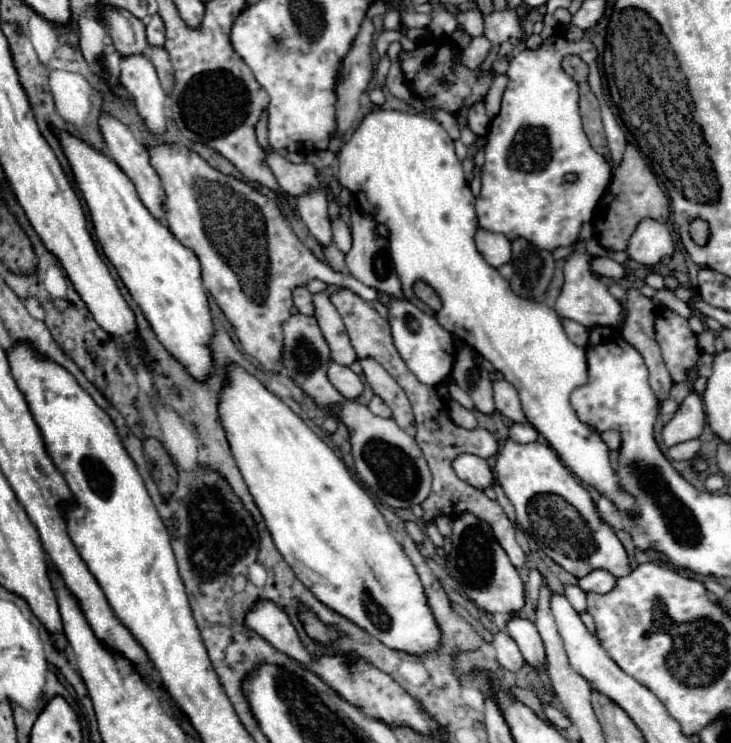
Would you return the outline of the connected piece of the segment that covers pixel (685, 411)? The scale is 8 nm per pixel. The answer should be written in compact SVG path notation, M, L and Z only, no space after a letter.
M690 394L680 404L676 416L662 428L662 440L668 448L686 440L694 440L702 434L704 422L706 422L706 416L704 416L702 400L698 394Z

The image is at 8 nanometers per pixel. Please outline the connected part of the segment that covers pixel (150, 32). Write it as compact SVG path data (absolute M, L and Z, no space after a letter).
M154 14L152 20L146 24L146 36L150 46L164 46L164 22L158 14Z

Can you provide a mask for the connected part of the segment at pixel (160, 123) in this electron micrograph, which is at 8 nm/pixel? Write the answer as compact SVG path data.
M146 56L122 58L120 86L134 100L136 112L144 120L146 128L152 134L164 134L168 130L168 120L164 114L166 94L152 62Z

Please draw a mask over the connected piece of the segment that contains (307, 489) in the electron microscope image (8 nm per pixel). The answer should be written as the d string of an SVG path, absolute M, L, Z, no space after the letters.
M232 366L228 378L230 384L220 394L222 426L234 460L264 516L272 540L294 570L296 578L312 594L316 594L324 606L358 624L384 646L414 656L438 650L442 630L428 606L424 586L368 492L354 480L330 446L322 442L300 416L296 416L278 396L268 392L252 374L240 366Z

